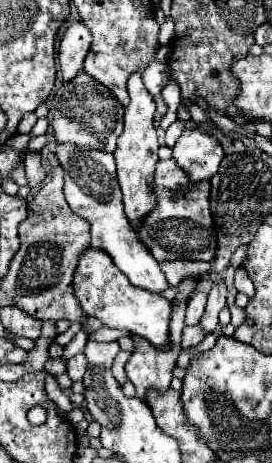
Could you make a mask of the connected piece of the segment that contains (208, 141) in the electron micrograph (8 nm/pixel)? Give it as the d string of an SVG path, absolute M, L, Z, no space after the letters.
M184 129L172 147L172 157L190 175L190 181L204 181L216 175L224 151L212 135L200 129Z

